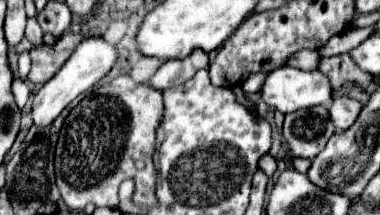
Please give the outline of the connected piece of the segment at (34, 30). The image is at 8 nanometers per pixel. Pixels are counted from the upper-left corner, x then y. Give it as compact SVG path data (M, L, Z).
M28 19L28 25L26 25L26 39L30 39L36 47L38 45L42 45L42 29L40 29L40 25L38 25L38 21L36 19Z

